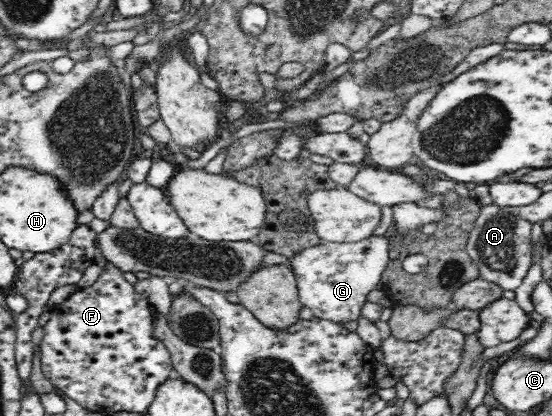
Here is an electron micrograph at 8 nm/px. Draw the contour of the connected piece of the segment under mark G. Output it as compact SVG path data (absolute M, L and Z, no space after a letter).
M370 236L350 243L324 243L309 246L286 258L294 274L297 293L303 306L313 311L314 317L343 323L357 320L366 294L377 288L380 277L388 266L388 241L383 236Z

